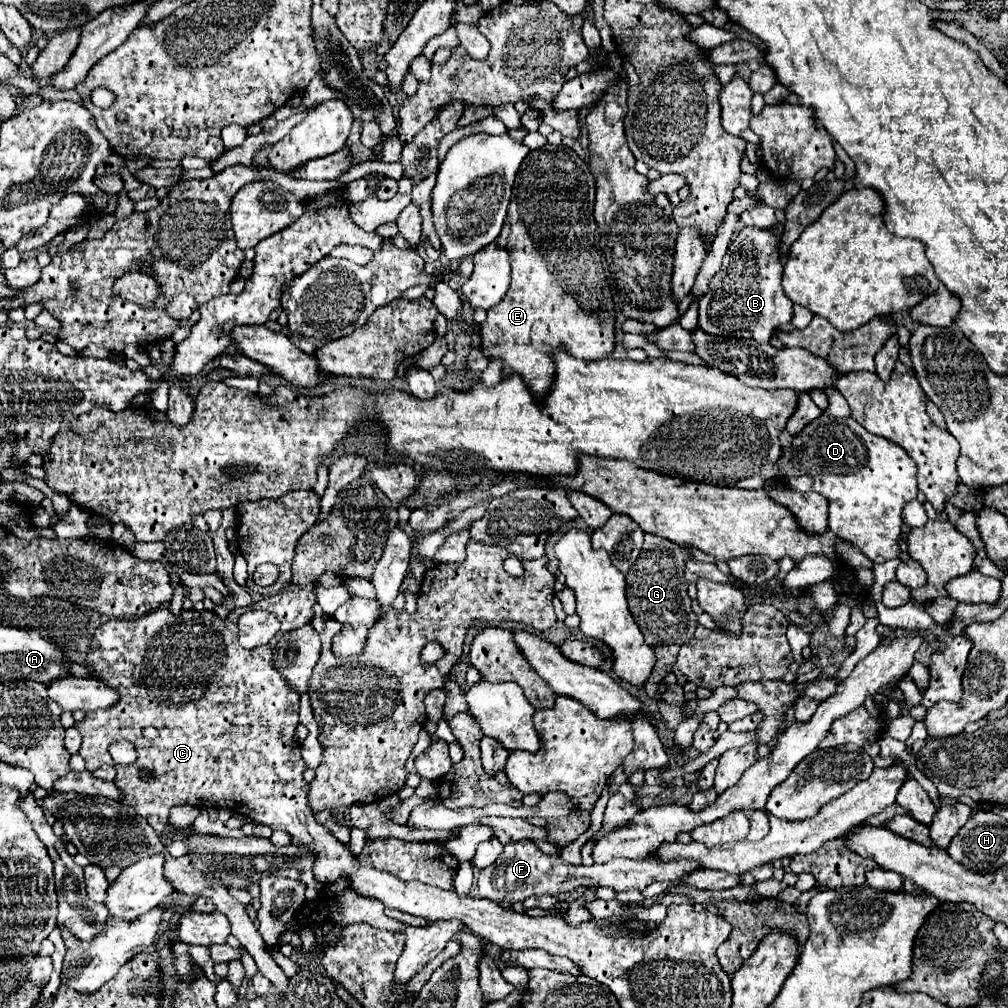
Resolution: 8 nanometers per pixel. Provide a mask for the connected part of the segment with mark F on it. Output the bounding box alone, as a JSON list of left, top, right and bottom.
[479,840,701,902]

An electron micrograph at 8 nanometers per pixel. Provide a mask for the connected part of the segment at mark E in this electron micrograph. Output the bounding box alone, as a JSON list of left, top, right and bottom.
[481,144,615,396]

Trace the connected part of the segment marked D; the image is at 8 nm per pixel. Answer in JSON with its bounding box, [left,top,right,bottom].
[763,412,917,564]

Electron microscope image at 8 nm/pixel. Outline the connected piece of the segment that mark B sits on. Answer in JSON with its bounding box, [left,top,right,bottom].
[699,226,793,342]

